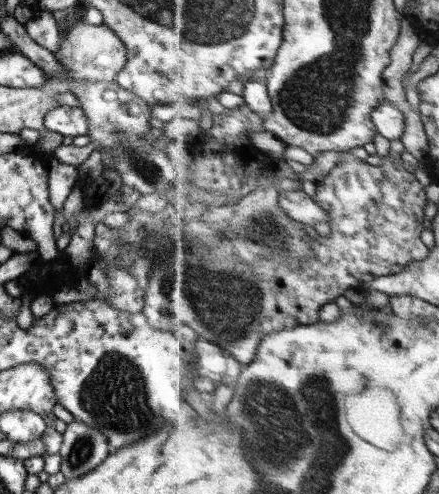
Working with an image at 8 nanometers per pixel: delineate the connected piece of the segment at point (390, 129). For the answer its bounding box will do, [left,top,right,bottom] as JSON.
[373,99,407,140]

